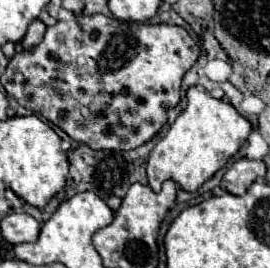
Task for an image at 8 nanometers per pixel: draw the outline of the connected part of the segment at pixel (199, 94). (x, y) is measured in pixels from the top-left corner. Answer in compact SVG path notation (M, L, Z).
M202 86L188 88L186 98L188 104L184 112L174 120L174 124L150 152L146 172L148 186L154 192L160 190L164 180L174 180L186 192L198 190L208 178L226 166L226 162L240 150L252 130L250 122L240 116L232 104L212 98Z

